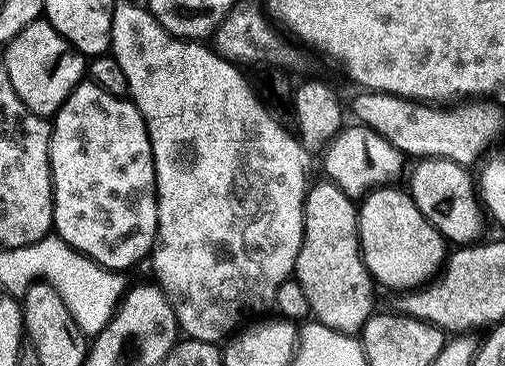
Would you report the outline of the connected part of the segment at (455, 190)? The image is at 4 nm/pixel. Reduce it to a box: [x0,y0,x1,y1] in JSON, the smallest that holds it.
[408,158,488,247]

